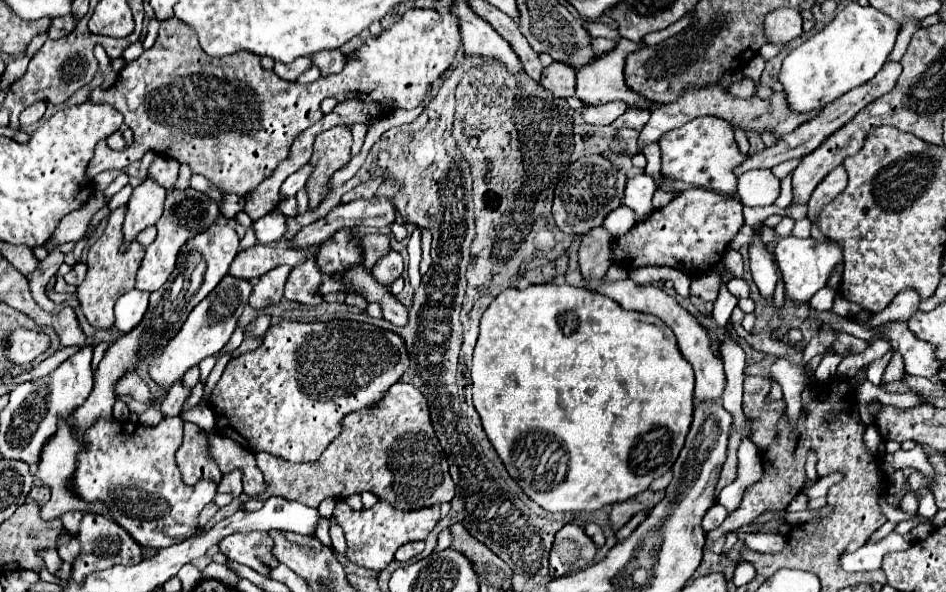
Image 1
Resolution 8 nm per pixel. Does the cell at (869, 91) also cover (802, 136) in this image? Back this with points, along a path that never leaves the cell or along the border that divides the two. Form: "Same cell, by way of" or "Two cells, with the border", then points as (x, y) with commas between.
Same cell, by way of (826, 116)

